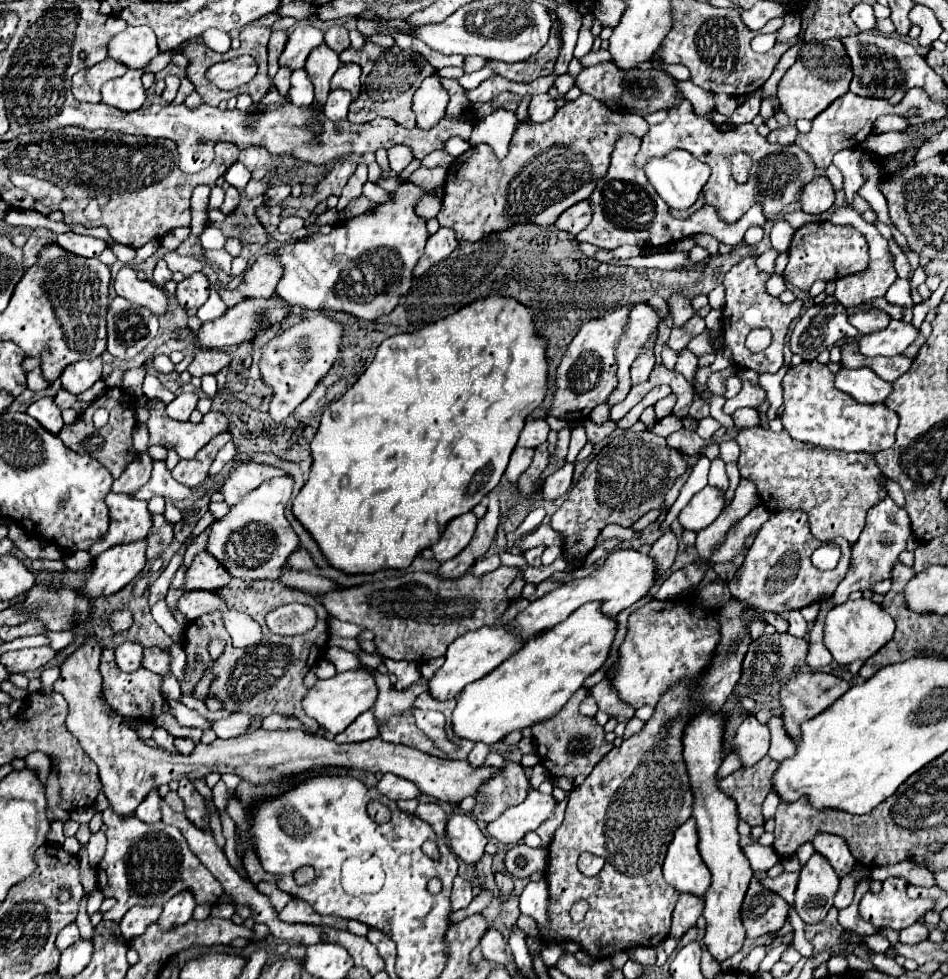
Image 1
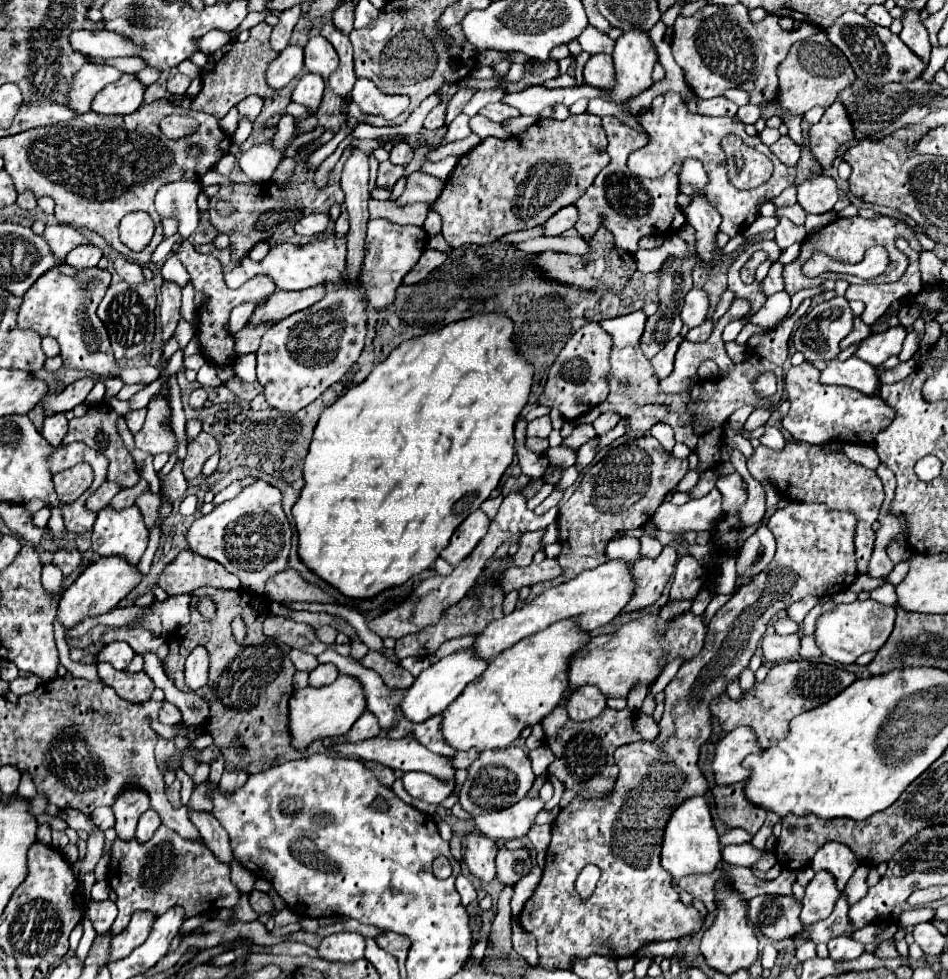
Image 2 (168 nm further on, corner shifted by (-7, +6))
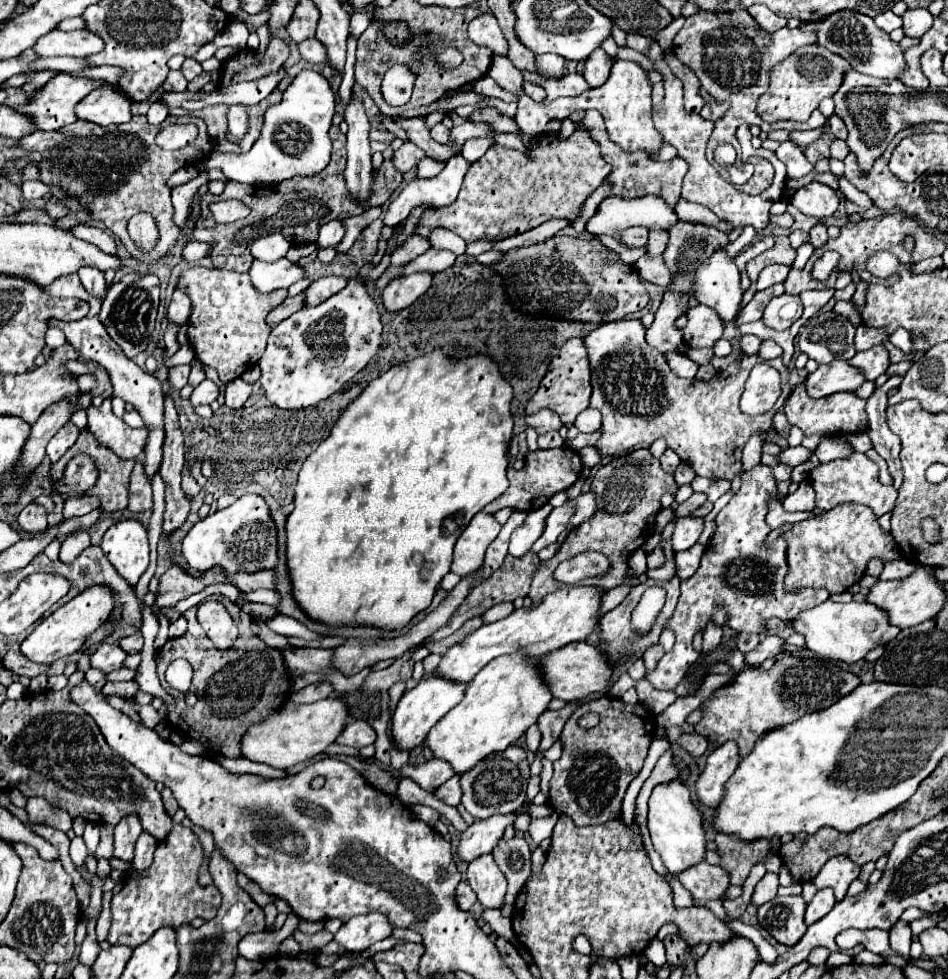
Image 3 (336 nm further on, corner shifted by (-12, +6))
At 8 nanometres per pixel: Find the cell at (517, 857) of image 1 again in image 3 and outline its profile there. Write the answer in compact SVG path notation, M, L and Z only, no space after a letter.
M514 836L512 840L500 840L494 848L492 848L492 858L498 864L498 868L506 874L508 878L508 892L506 892L506 900L504 904L512 906L514 898L520 890L520 886L524 886L524 882L530 876L530 848L528 842L520 836Z

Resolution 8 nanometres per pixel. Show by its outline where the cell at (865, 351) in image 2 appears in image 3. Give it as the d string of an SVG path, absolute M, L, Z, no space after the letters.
M878 344L866 352L856 352L854 358L848 360L850 366L858 368L866 380L876 380L880 374L886 372L890 358L888 358L888 350L884 348L884 344Z

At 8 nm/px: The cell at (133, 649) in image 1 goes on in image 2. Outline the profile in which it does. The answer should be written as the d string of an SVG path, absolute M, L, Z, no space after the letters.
M113 642L103 646L103 650L99 652L99 660L101 662L111 662L117 670L123 670L129 666L129 662L133 660L135 652L127 642Z

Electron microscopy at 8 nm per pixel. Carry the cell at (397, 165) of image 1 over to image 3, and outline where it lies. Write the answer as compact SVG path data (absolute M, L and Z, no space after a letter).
M404 142L402 148L398 148L398 150L394 152L392 162L394 162L394 166L396 166L400 172L408 172L408 170L412 170L412 168L418 164L420 158L424 158L422 150L420 150L416 144L412 144L412 142Z

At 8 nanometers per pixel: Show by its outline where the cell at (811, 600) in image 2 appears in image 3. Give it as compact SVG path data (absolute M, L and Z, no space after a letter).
M754 466L752 470L746 470L740 474L742 486L740 490L732 496L732 500L718 512L716 516L716 534L712 536L710 544L706 546L704 554L702 554L702 562L698 572L688 578L686 582L680 584L680 600L676 606L676 612L670 620L670 630L676 632L676 644L670 652L666 652L666 656L658 662L656 670L652 674L646 676L646 680L656 688L656 690L672 690L684 676L688 666L692 666L698 658L700 652L694 650L692 640L694 634L704 632L706 624L712 620L716 626L724 628L730 626L736 632L764 632L764 620L770 618L780 618L784 622L794 620L802 610L810 608L810 606L818 606L824 600L828 600L828 590L826 588L806 588L806 590L796 590L796 592L786 592L784 590L784 572L788 572L788 560L786 560L786 540L784 538L776 538L772 542L766 542L766 536L770 534L770 526L766 524L766 514L768 514L768 502L772 498L778 498L782 502L782 498L778 496L778 488L776 488L776 478L772 474L770 466Z

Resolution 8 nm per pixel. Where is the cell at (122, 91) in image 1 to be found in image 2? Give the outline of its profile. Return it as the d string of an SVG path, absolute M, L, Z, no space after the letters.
M123 74L117 82L105 86L93 100L91 110L99 114L131 114L143 104L145 84L133 74Z

